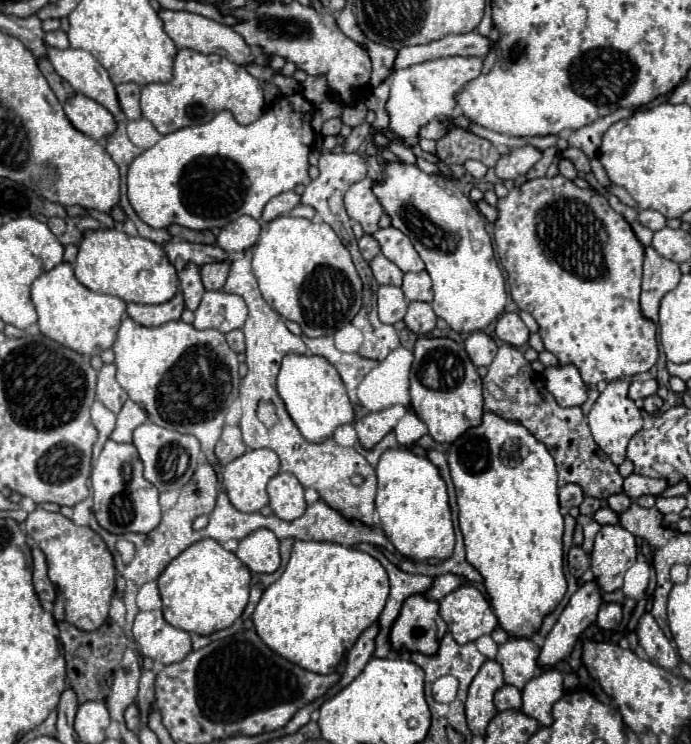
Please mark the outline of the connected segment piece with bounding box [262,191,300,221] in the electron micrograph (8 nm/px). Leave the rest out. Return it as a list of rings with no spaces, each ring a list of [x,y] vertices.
[[[294,191],[284,192],[268,201],[268,205],[264,207],[264,213],[262,213],[262,221],[272,221],[272,219],[288,213],[290,209],[294,209],[298,203],[300,203],[300,195],[296,195]]]

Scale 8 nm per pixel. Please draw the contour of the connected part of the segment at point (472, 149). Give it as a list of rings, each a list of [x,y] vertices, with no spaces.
[[[452,129],[446,137],[438,141],[438,157],[446,165],[464,163],[466,159],[478,159],[486,167],[494,167],[500,153],[490,141],[466,133],[464,129]]]

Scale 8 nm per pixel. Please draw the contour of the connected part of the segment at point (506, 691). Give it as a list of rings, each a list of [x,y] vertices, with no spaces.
[[[504,685],[494,693],[494,705],[498,711],[506,709],[520,709],[522,707],[522,697],[520,691],[514,685]]]

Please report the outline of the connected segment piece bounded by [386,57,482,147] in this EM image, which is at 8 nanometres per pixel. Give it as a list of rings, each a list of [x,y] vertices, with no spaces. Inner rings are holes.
[[[446,57],[426,63],[412,65],[410,69],[400,69],[390,79],[390,97],[386,101],[386,111],[390,117],[388,129],[398,137],[404,147],[418,145],[418,131],[422,125],[438,117],[450,117],[456,109],[456,95],[480,75],[480,57]]]

